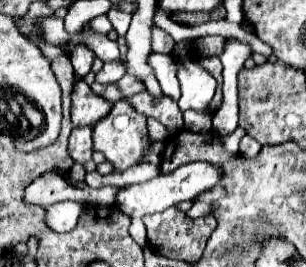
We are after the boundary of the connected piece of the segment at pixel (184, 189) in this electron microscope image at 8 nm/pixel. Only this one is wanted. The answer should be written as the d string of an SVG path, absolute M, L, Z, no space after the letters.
M187 163L187 165L181 165L177 167L173 173L169 175L159 175L147 183L139 183L139 185L129 185L125 187L123 191L119 191L117 195L117 207L121 207L121 211L125 211L127 215L133 217L133 227L131 227L131 237L141 245L141 247L147 247L147 237L145 237L145 229L143 229L143 223L139 223L139 219L143 215L149 215L149 213L159 213L159 211L165 211L181 201L187 201L187 199L195 199L197 195L213 189L219 181L223 179L223 171L221 167L217 165L211 165L211 163Z

